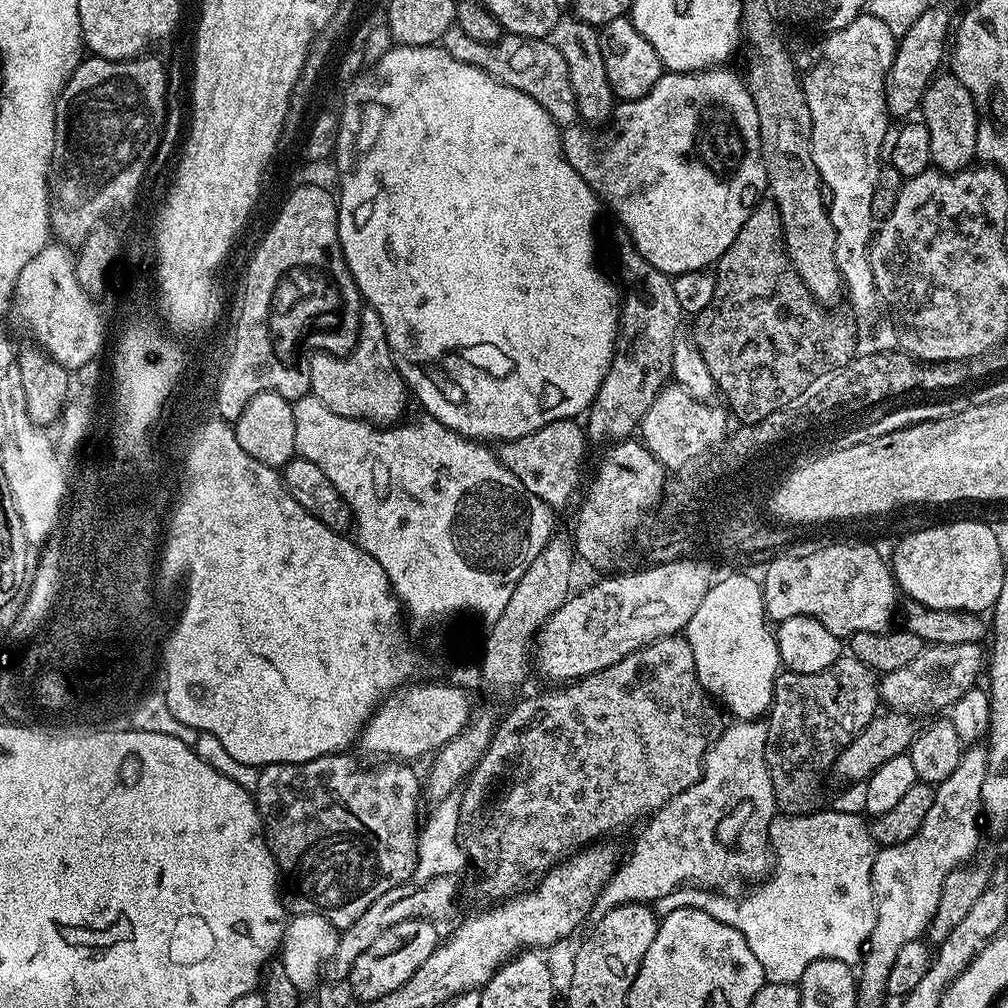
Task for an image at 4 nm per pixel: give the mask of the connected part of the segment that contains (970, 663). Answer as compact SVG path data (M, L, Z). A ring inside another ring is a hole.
M934 644L925 647L922 654L918 654L918 658L914 658L914 662L909 662L907 666L902 666L902 670L894 670L893 672L885 672L878 680L878 695L885 709L899 712L901 714L917 714L916 712L936 712L932 714L940 714L943 710L951 709L954 702L958 702L958 698L962 698L962 694L966 694L966 690L977 687L981 678L982 669L986 664L986 652L980 644L959 644L958 646L946 646L945 644Z

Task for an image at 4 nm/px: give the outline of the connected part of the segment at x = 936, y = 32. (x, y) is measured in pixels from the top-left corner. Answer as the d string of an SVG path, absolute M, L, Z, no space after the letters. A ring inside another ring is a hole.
M928 8L925 12L917 11L911 17L912 25L910 30L902 33L896 41L896 57L890 66L890 70L886 74L886 82L884 83L884 107L889 117L904 116L900 118L908 118L908 116L917 111L920 107L920 99L924 96L924 91L928 89L934 77L941 71L940 63L945 63L946 48L944 52L944 39L949 39L950 24L948 28L948 12L944 8Z

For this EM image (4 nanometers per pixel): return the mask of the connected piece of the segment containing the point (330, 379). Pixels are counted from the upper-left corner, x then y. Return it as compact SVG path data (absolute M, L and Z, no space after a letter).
M365 307L360 313L360 336L352 352L347 356L318 352L307 363L310 366L311 395L316 396L326 410L334 410L334 414L342 418L367 420L384 426L400 418L395 416L403 414L408 400L410 404L408 385L396 369L396 359L392 357L382 318L378 318L373 308Z

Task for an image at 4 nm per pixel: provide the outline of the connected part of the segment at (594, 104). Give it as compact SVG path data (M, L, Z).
M564 14L554 26L550 39L558 54L566 58L566 70L570 70L570 86L574 86L577 117L588 126L607 125L614 115L618 97L612 93L610 78L606 78L606 62L602 62L599 31L593 25L579 20L575 14Z

